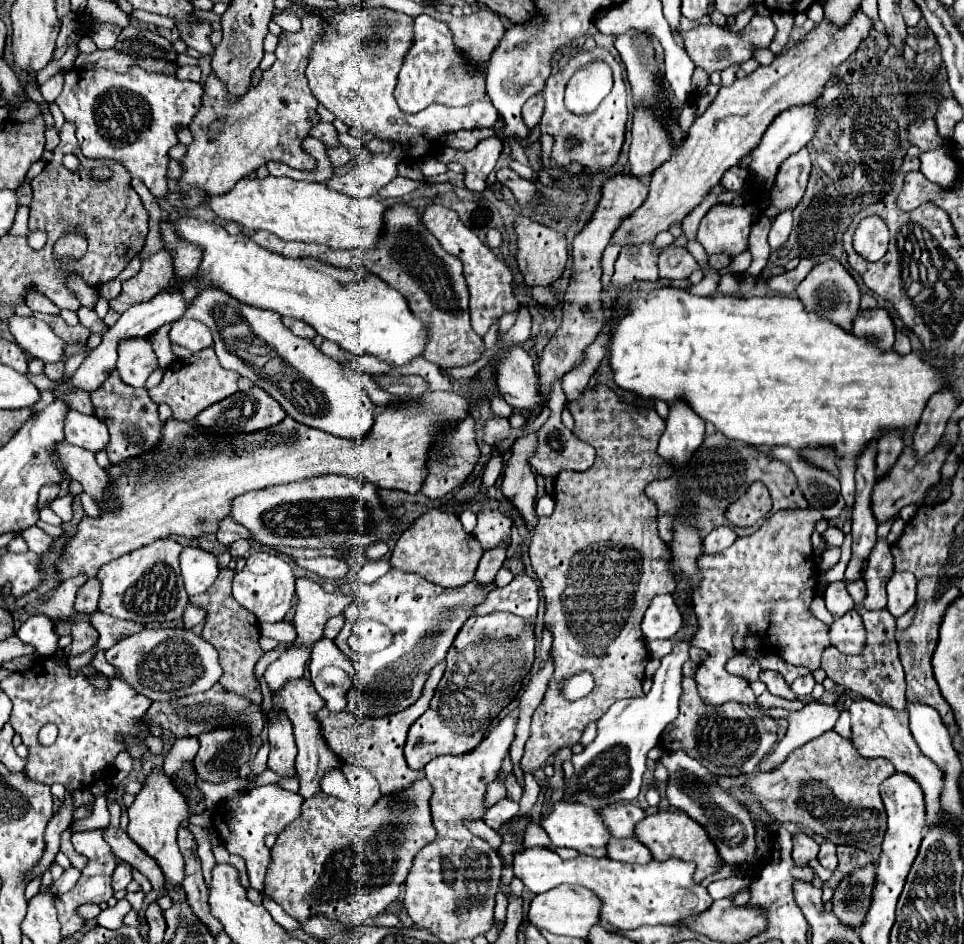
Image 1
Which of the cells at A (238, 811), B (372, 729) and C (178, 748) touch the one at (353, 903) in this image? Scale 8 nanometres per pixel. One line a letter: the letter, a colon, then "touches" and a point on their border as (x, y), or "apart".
A: touches (267, 870)
B: touches (405, 786)
C: apart

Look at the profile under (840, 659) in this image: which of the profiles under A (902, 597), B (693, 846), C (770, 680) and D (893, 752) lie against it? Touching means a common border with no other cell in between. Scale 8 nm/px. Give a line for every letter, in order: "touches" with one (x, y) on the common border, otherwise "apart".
A: touches (890, 613)
B: apart
C: apart
D: touches (881, 703)

